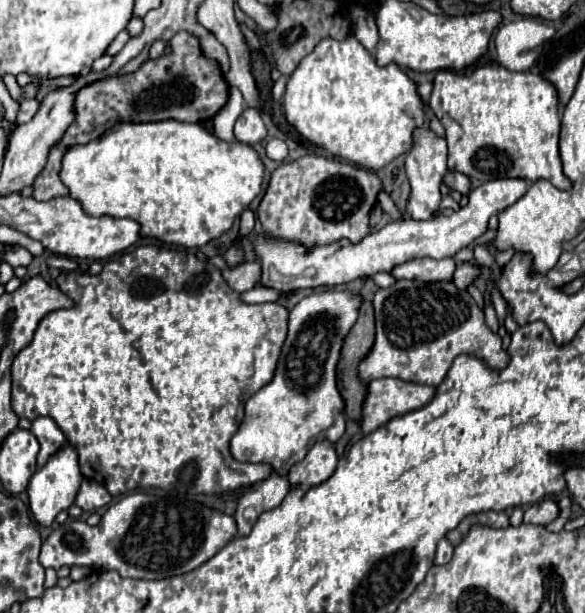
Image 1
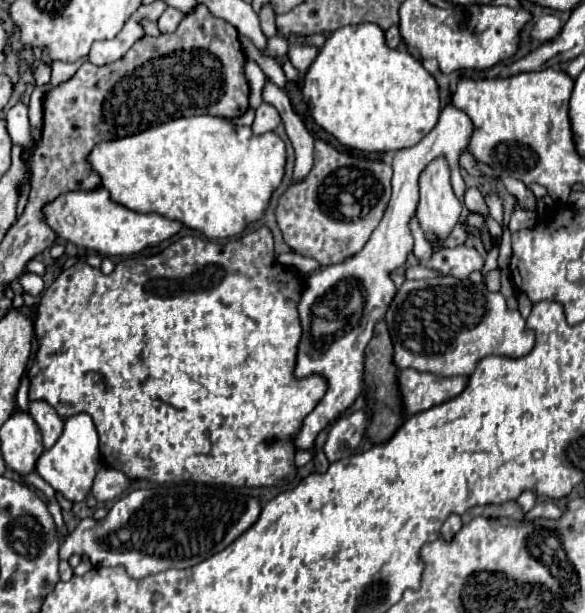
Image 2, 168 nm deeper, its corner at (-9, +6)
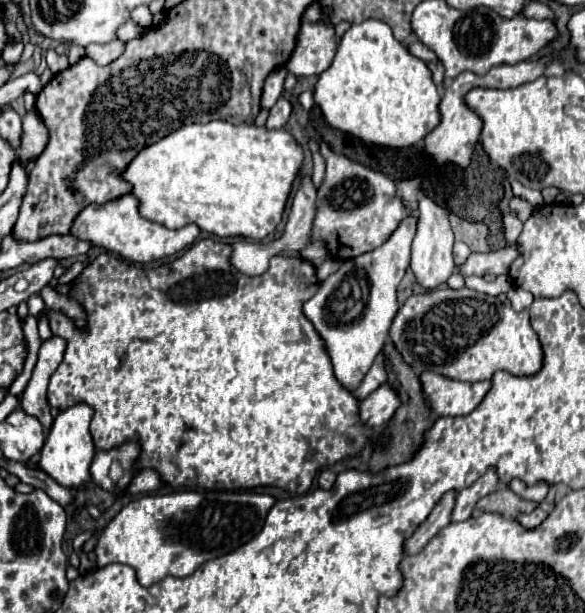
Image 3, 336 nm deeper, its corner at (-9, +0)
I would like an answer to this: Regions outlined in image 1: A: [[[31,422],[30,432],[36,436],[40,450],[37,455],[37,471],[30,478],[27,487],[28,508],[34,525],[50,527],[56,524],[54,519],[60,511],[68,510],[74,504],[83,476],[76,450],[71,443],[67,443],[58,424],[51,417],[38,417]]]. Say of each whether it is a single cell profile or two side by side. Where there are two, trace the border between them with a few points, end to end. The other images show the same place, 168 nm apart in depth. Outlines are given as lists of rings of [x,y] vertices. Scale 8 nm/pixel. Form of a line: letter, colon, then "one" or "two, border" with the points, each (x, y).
A: two, border (66, 443), (52, 455), (38, 467)

